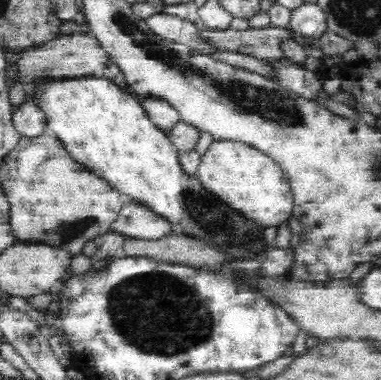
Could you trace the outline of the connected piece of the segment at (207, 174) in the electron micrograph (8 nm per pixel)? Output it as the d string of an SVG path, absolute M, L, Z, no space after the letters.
M214 140L213 144L203 153L196 175L207 190L231 208L244 214L250 222L254 220L263 226L278 226L292 216L294 198L283 169L270 156L258 148L253 148L250 144L239 140Z

